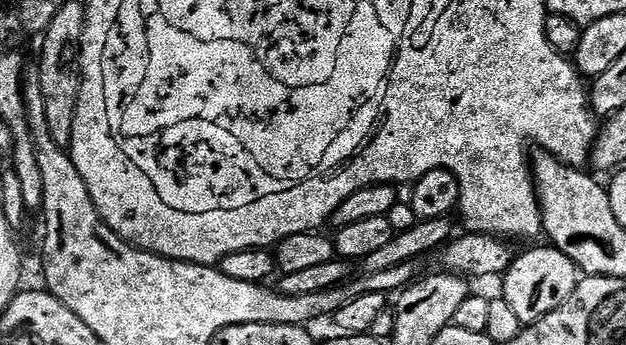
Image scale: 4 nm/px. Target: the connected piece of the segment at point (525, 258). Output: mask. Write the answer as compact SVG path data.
M553 247L546 249L530 249L513 258L510 263L510 270L501 278L501 296L506 299L509 307L512 307L518 320L523 326L534 325L544 315L556 311L572 291L576 291L580 280L580 270L568 255Z

